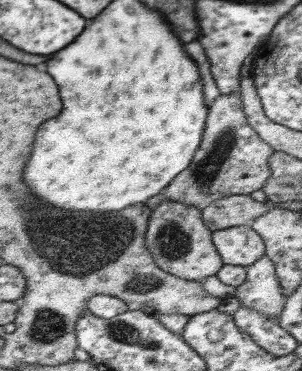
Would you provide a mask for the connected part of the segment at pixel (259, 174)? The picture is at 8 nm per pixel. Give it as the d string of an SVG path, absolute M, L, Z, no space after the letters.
M240 84L234 93L219 94L209 103L201 141L189 167L171 180L163 194L167 199L205 208L210 202L230 195L249 195L261 189L270 177L269 158L273 148L250 127L242 107Z

